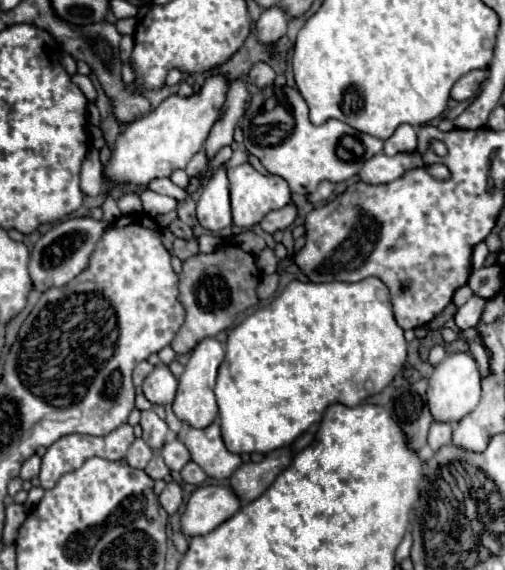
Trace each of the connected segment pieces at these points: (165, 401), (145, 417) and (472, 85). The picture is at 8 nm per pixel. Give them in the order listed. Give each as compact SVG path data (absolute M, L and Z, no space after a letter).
M158 364L154 368L154 372L144 380L142 390L144 390L146 400L150 400L152 404L168 406L168 404L174 402L176 386L178 386L178 380L172 376L172 372L168 370L168 366Z
M144 410L144 412L142 412L140 426L142 426L142 430L144 430L142 438L146 440L146 444L150 444L152 450L162 448L162 444L164 444L164 442L168 440L168 436L170 436L170 430L168 430L166 422L160 420L154 410Z
M472 70L472 72L468 72L466 76L462 76L454 84L454 88L450 92L450 98L456 100L456 102L464 102L464 100L476 96L478 90L480 90L480 84L484 82L484 78L486 78L484 70Z

